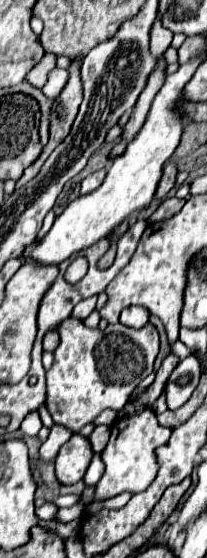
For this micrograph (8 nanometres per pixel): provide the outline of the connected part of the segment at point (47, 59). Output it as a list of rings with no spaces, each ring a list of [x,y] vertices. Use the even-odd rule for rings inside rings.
[[[46,53],[44,59],[42,59],[42,61],[28,73],[26,81],[30,81],[30,83],[36,85],[36,87],[44,87],[46,81],[48,81],[48,77],[50,77],[50,71],[56,69],[56,59],[58,59],[56,55]]]

